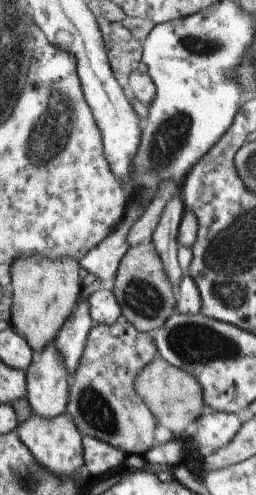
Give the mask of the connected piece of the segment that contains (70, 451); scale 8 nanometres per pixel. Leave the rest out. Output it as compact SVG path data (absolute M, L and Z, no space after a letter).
M32 413L24 422L16 427L19 440L29 448L33 458L43 464L47 472L51 472L55 478L75 478L84 464L81 432L75 426L75 422L69 420L66 414L57 414L53 418L39 418Z

